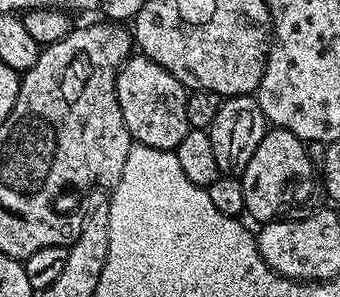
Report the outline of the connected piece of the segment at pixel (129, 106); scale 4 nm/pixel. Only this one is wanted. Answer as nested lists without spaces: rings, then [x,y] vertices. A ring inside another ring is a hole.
[[[140,54],[130,55],[117,71],[117,101],[130,137],[143,146],[172,152],[187,138],[187,90],[163,66]]]

